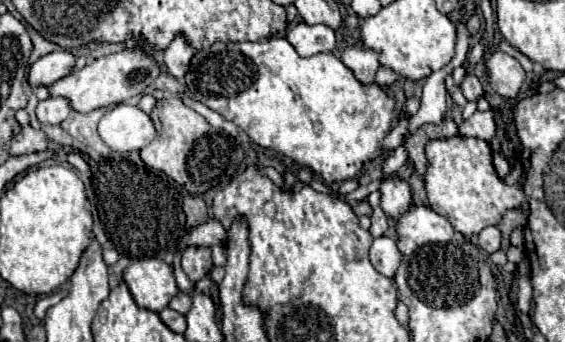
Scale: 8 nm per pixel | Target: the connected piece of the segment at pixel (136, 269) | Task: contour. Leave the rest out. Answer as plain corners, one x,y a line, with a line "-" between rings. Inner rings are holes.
160,258
132,262
124,270
122,282
128,286
136,304
152,312
162,312
170,298
178,294
172,268

